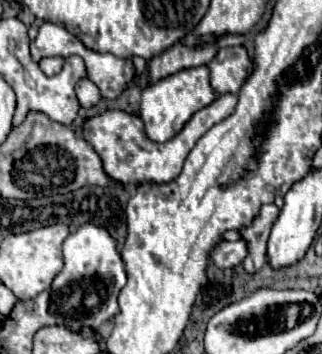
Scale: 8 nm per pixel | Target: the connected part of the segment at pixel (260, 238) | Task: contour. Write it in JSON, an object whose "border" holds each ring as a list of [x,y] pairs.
{"border":[[[274,203],[264,205],[264,209],[260,209],[260,217],[256,217],[256,221],[252,221],[250,227],[244,227],[240,231],[248,243],[248,257],[244,259],[242,265],[250,275],[258,273],[266,265],[266,241],[278,215],[280,209]]]}

